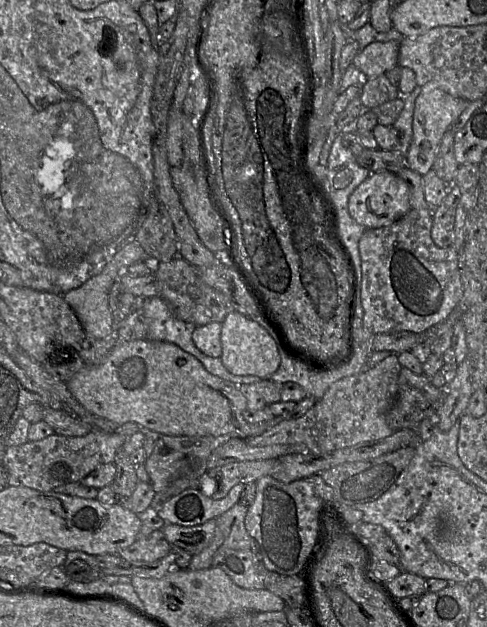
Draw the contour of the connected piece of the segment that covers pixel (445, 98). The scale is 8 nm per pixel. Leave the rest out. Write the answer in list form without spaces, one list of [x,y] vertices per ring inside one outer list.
[[[427,82],[421,86],[421,91],[414,105],[412,139],[405,155],[407,167],[418,172],[420,175],[424,175],[432,169],[435,155],[444,133],[468,104],[469,101],[451,96],[441,90],[434,82]]]

